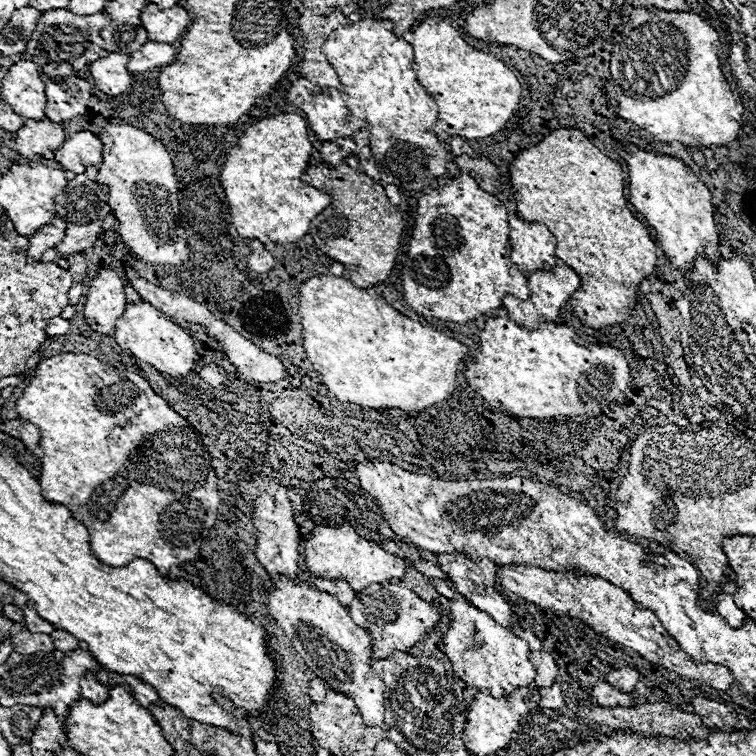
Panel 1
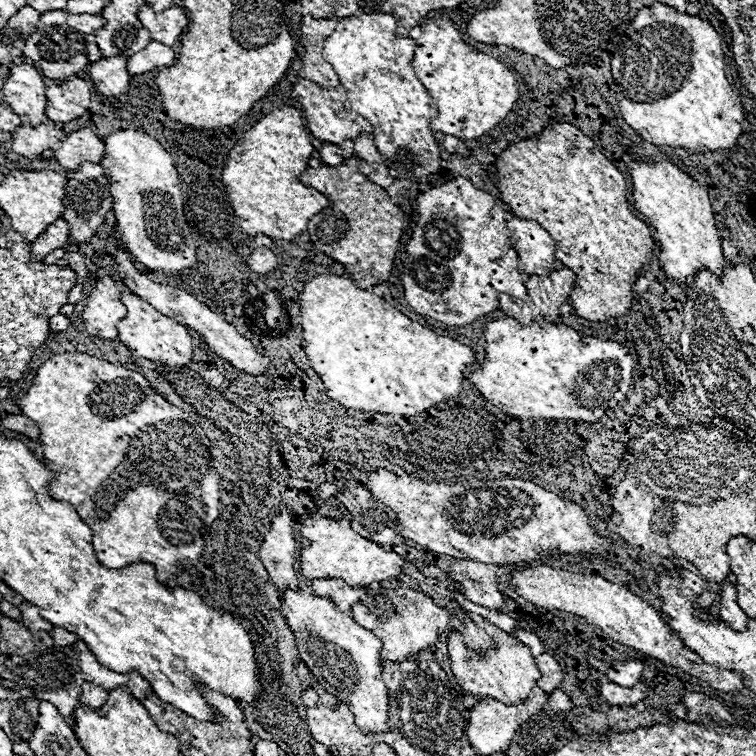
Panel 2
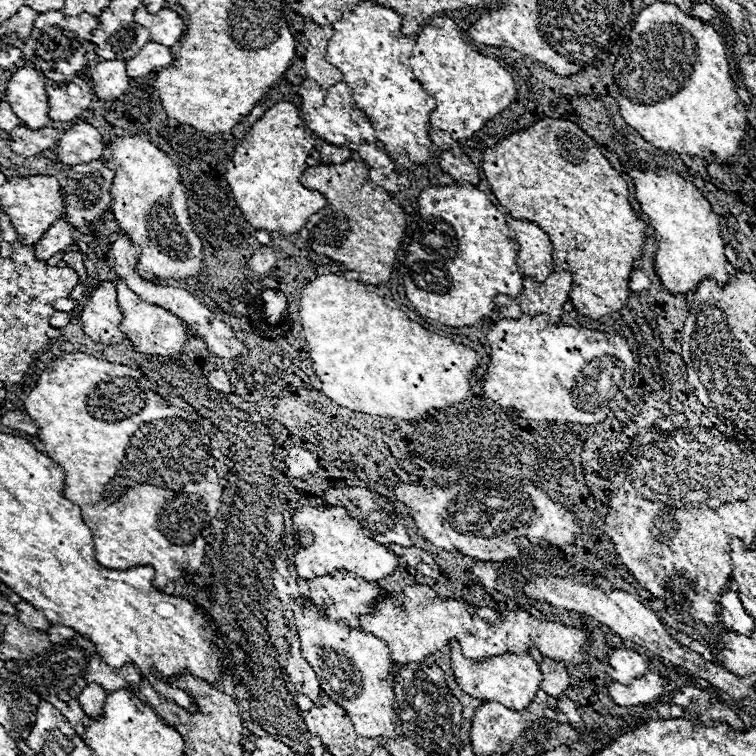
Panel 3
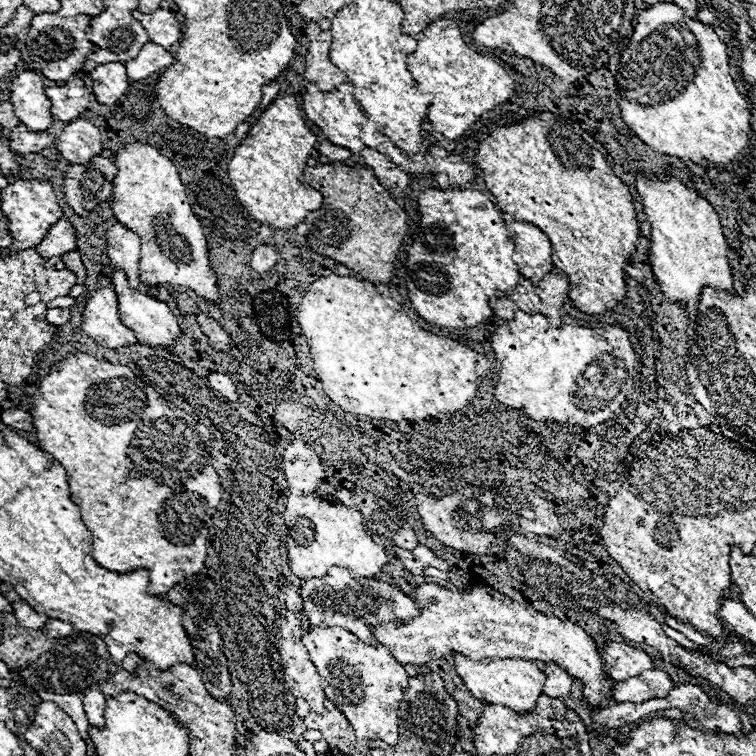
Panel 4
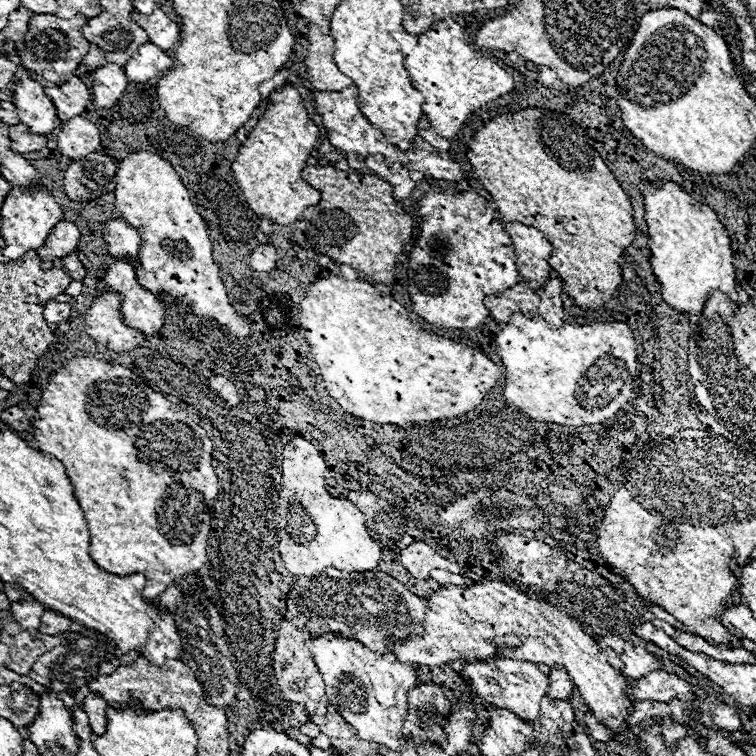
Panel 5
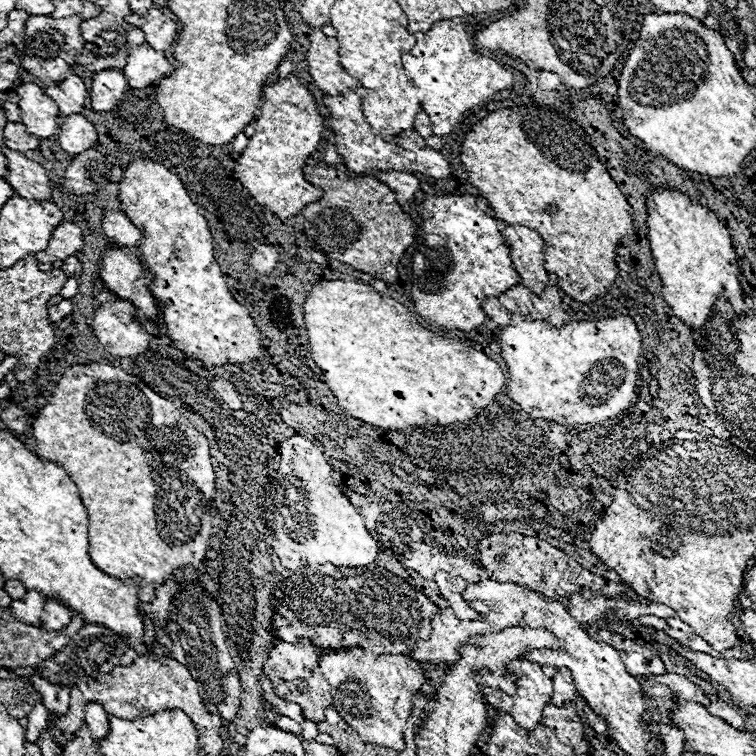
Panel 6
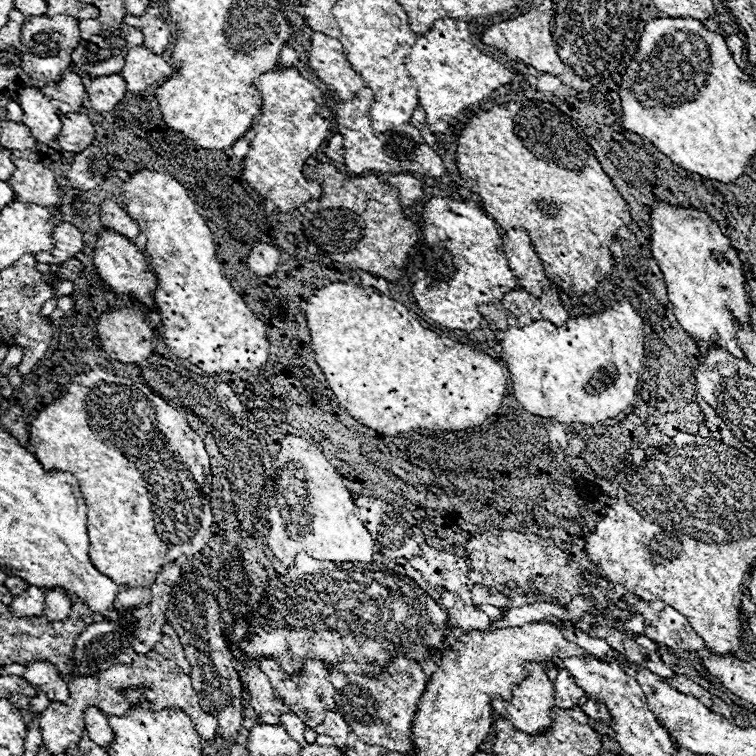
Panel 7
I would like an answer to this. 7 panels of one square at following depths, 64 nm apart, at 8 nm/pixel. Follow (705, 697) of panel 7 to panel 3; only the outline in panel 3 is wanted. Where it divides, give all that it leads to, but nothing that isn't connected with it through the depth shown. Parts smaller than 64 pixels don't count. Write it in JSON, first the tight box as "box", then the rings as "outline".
{"box":[606,674,666,706],"outline":[[[642,674],[640,678],[632,680],[628,686],[626,684],[612,684],[606,688],[606,694],[610,700],[618,706],[636,706],[636,704],[648,704],[656,696],[664,692],[666,680],[660,674]]]}

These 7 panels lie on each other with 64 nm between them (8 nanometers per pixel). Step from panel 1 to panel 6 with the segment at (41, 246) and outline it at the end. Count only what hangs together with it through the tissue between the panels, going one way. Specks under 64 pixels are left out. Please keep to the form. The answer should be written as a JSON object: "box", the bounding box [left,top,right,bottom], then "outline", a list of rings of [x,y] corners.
{"box":[36,222,82,264],"outline":[[[60,222],[60,226],[56,226],[56,230],[52,232],[48,250],[42,250],[40,254],[36,254],[36,260],[46,264],[46,262],[58,262],[64,260],[68,256],[74,256],[82,250],[82,232],[76,224],[72,222]]]}

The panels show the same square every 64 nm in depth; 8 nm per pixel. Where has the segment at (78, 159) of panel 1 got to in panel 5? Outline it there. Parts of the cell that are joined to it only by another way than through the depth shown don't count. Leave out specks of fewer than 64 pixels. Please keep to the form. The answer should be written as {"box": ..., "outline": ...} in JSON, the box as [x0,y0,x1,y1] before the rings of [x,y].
{"box":[58,116,100,160],"outline":[[[76,116],[64,122],[62,132],[58,134],[58,150],[64,156],[68,156],[70,160],[78,160],[88,152],[98,152],[98,148],[100,132],[90,120]]]}

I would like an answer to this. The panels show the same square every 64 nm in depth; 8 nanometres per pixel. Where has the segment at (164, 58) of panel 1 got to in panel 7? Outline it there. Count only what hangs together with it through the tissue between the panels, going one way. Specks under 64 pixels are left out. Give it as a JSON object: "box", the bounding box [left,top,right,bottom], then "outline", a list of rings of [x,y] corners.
{"box":[120,46,174,92],"outline":[[[146,46],[132,48],[124,60],[126,62],[120,76],[124,76],[128,92],[142,92],[148,86],[170,78],[174,72],[174,68],[166,60],[162,60]]]}

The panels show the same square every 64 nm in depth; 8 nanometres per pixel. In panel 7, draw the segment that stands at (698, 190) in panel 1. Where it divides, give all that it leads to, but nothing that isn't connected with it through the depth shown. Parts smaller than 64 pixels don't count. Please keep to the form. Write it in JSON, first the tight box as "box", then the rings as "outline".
{"box":[650,202,750,358],"outline":[[[658,202],[652,208],[650,226],[650,250],[664,274],[668,300],[674,306],[680,326],[696,342],[702,340],[708,346],[728,350],[734,358],[744,358],[734,342],[734,326],[736,322],[750,322],[750,296],[744,286],[742,262],[738,252],[730,246],[730,240],[706,212],[678,208],[666,202]]]}

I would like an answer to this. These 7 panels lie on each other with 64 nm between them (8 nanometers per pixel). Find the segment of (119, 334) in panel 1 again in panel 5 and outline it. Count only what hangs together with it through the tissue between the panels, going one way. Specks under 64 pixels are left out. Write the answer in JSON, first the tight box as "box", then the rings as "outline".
{"box":[104,258,166,336],"outline":[[[112,258],[112,262],[106,268],[104,282],[110,286],[110,290],[116,290],[116,294],[122,296],[122,312],[124,322],[136,330],[140,330],[146,336],[158,336],[162,326],[166,324],[166,308],[164,304],[146,288],[140,286],[136,278],[136,266],[128,258]]]}

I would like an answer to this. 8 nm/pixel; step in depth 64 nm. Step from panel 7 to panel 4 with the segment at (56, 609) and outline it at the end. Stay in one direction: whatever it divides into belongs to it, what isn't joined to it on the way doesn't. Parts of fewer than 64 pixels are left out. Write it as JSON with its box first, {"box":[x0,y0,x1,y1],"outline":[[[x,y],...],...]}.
{"box":[42,618,72,638],"outline":[[[50,618],[46,622],[46,626],[42,628],[42,632],[48,636],[48,638],[64,638],[68,634],[72,634],[72,626],[68,626],[68,622],[60,622],[56,618]]]}

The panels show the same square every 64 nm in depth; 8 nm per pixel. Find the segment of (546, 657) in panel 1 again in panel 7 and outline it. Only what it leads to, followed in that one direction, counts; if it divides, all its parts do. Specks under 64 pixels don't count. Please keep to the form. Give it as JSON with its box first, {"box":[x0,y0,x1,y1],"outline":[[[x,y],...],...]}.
{"box":[554,670,584,710],"outline":[[[558,670],[554,686],[556,686],[556,708],[568,710],[576,706],[580,698],[584,698],[584,692],[576,686],[576,680],[568,670]]]}

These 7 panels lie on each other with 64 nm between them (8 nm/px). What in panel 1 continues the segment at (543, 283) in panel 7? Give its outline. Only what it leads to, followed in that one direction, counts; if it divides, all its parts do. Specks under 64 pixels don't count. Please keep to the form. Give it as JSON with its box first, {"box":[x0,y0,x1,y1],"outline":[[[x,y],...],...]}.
{"box":[508,216,556,274],"outline":[[[508,216],[510,224],[510,246],[512,262],[520,272],[530,274],[532,270],[552,270],[556,266],[556,238],[552,232],[538,222],[524,222],[518,216]]]}

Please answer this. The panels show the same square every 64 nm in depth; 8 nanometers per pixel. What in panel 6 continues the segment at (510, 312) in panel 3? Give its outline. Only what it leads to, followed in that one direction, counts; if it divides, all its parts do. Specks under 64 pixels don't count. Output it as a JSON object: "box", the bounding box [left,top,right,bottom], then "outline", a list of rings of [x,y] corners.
{"box":[484,298,510,326],"outline":[[[486,298],[484,300],[484,312],[498,326],[508,326],[510,324],[510,312],[500,304],[498,298]]]}

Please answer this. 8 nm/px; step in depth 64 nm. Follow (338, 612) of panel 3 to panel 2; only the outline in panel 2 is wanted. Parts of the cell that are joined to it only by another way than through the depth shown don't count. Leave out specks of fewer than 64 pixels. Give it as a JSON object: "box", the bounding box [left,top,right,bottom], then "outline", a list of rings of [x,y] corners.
{"box":[310,578,368,614],"outline":[[[342,578],[310,580],[310,590],[320,598],[332,598],[334,606],[342,606],[346,614],[352,614],[354,602],[362,602],[362,598],[368,596],[368,586],[350,587]]]}

